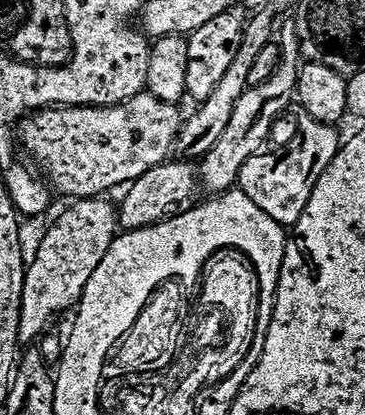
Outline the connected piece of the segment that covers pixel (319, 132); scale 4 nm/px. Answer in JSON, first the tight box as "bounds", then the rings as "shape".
{"bounds":[236,112,339,227],"shape":[[[304,112],[298,113],[297,131],[285,142],[282,150],[274,154],[258,152],[250,156],[239,168],[236,185],[240,190],[267,212],[271,220],[281,223],[282,226],[292,227],[299,220],[307,200],[311,196],[311,188],[315,188],[315,180],[331,164],[339,145],[337,138],[338,127],[326,122],[315,120]]]}

